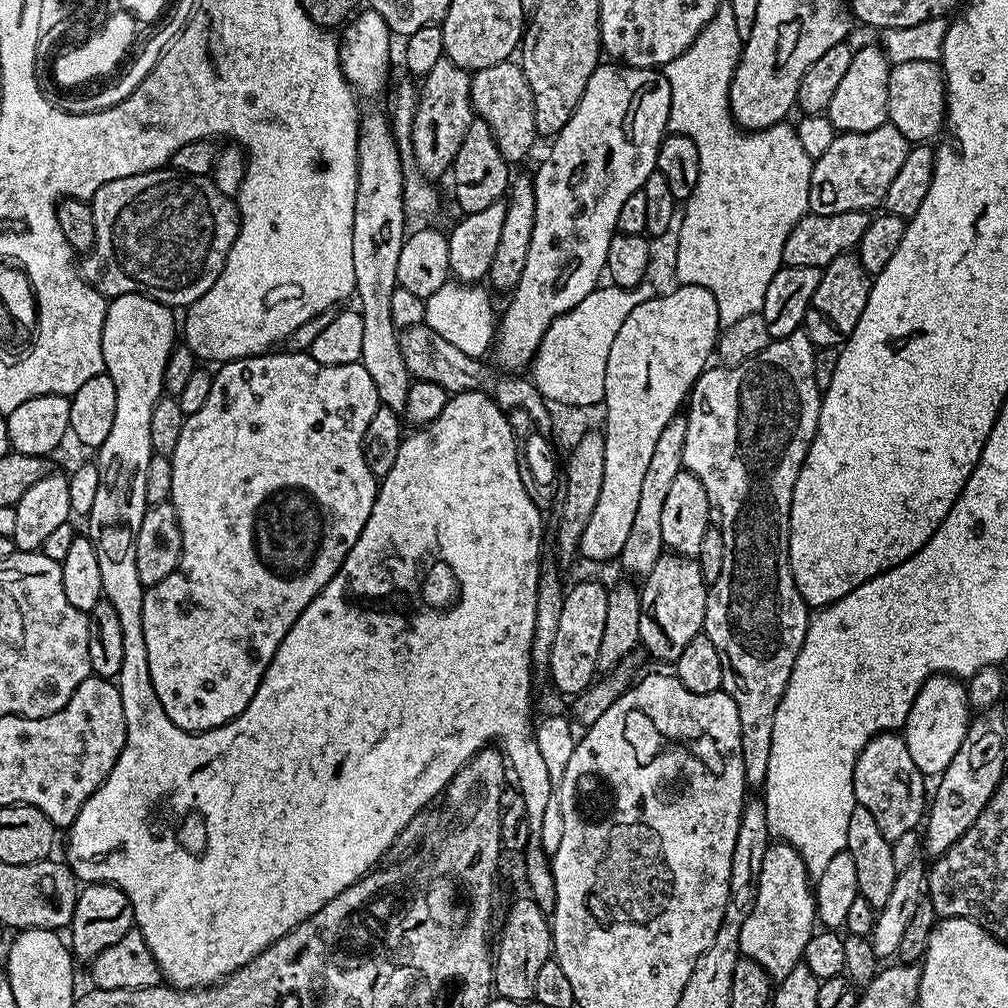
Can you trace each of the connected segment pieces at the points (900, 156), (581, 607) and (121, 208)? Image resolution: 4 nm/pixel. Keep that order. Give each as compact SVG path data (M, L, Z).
M891 123L865 132L837 134L834 142L830 142L830 150L815 157L812 166L808 199L811 215L833 216L846 210L879 209L890 190L890 182L894 182L902 162L906 162L909 147L909 140Z
M584 580L565 591L558 635L554 637L546 672L552 675L553 686L567 698L579 696L592 687L597 679L598 646L601 645L602 630L605 629L608 591L596 580Z
M171 166L155 168L149 172L130 174L126 178L114 178L114 182L106 182L106 186L102 186L92 195L90 203L94 214L94 246L79 261L80 275L84 277L89 286L98 290L106 298L121 296L122 294L142 294L167 304L173 309L187 309L195 300L202 298L202 294L206 294L206 290L210 290L210 286L214 286L214 282L222 274L226 258L240 233L241 209L236 208L236 202L233 197L227 196L221 190L218 190L208 176L185 176L183 172L177 172Z

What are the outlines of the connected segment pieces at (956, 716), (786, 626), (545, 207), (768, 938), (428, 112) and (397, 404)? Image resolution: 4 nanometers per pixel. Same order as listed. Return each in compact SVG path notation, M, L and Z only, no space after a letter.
M941 674L924 683L918 698L914 698L914 706L910 706L902 735L914 766L918 766L925 778L939 778L946 766L950 766L954 754L958 754L958 746L962 746L962 738L966 738L969 719L968 690L957 677Z
M801 330L794 334L786 334L786 338L773 340L771 344L766 346L766 350L762 350L762 354L758 354L746 362L731 366L709 367L696 379L696 384L686 401L686 442L682 446L684 468L694 473L698 478L698 482L702 482L702 487L706 489L711 523L722 534L722 542L726 542L726 559L722 562L722 574L718 574L718 582L711 584L708 589L708 601L706 602L706 614L704 615L702 632L703 635L710 638L710 642L714 642L714 646L718 646L718 650L724 658L724 669L722 670L723 691L728 692L730 698L734 698L734 702L738 706L744 783L748 786L752 786L752 784L756 784L756 786L763 785L765 778L768 776L770 738L774 738L774 714L778 710L778 702L782 702L784 691L790 682L790 674L794 670L794 662L802 650L802 642L806 638L806 630L810 619L808 603L802 598L802 594L798 594L794 582L794 574L788 557L788 531L790 530L790 506L794 494L794 482L798 482L802 462L810 450L818 426L818 418L820 417L822 389L818 386L818 382L814 382L814 362L816 361L817 351L817 345L812 343L812 337L807 331Z
M604 62L596 67L594 74L590 74L590 78L586 82L586 90L580 99L580 105L574 110L570 122L566 122L566 126L562 126L559 136L551 141L552 149L549 150L548 157L541 162L540 169L534 172L534 179L532 181L534 186L534 202L536 203L534 206L534 238L530 238L530 250L526 257L526 270L522 270L522 278L518 278L518 286L512 289L510 293L512 301L509 302L504 316L502 312L498 320L498 331L494 337L494 352L496 348L498 359L531 362L536 357L538 346L542 342L542 338L549 326L564 312L574 310L574 306L578 306L578 302L582 302L582 298L586 298L586 294L593 292L601 283L608 267L606 250L610 250L612 237L617 233L618 210L622 210L622 202L626 202L626 198L630 198L630 194L643 189L646 178L650 178L650 174L656 171L656 159L658 158L660 141L664 139L668 132L669 114L670 82L664 77L663 71L655 68L629 68L619 62Z
M783 842L769 843L766 858L762 858L762 874L758 874L758 890L754 898L754 910L742 925L740 955L745 960L758 962L779 982L804 959L806 942L817 931L816 893L808 875L804 860L794 846Z
M448 59L439 62L430 69L430 74L422 78L418 88L416 113L412 119L412 156L416 159L415 171L429 182L436 182L439 176L447 177L452 163L466 139L466 130L470 130L474 119L470 86L472 78L468 69L458 66Z
M372 112L360 121L358 146L358 190L354 204L354 282L358 311L362 318L362 350L359 363L374 378L381 405L403 413L410 377L402 358L398 330L390 318L390 301L398 287L398 254L402 254L404 237L404 181L406 171L400 165L401 145L392 131L389 117Z

